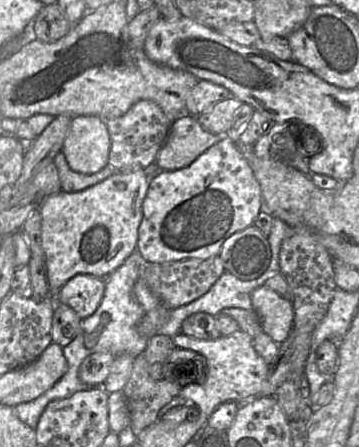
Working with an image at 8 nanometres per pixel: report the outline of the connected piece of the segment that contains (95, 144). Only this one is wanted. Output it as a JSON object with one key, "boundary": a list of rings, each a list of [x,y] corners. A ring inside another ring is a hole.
{"boundary":[[[73,116],[62,146],[69,166],[83,173],[95,173],[108,164],[111,146],[106,120],[99,116]]]}

